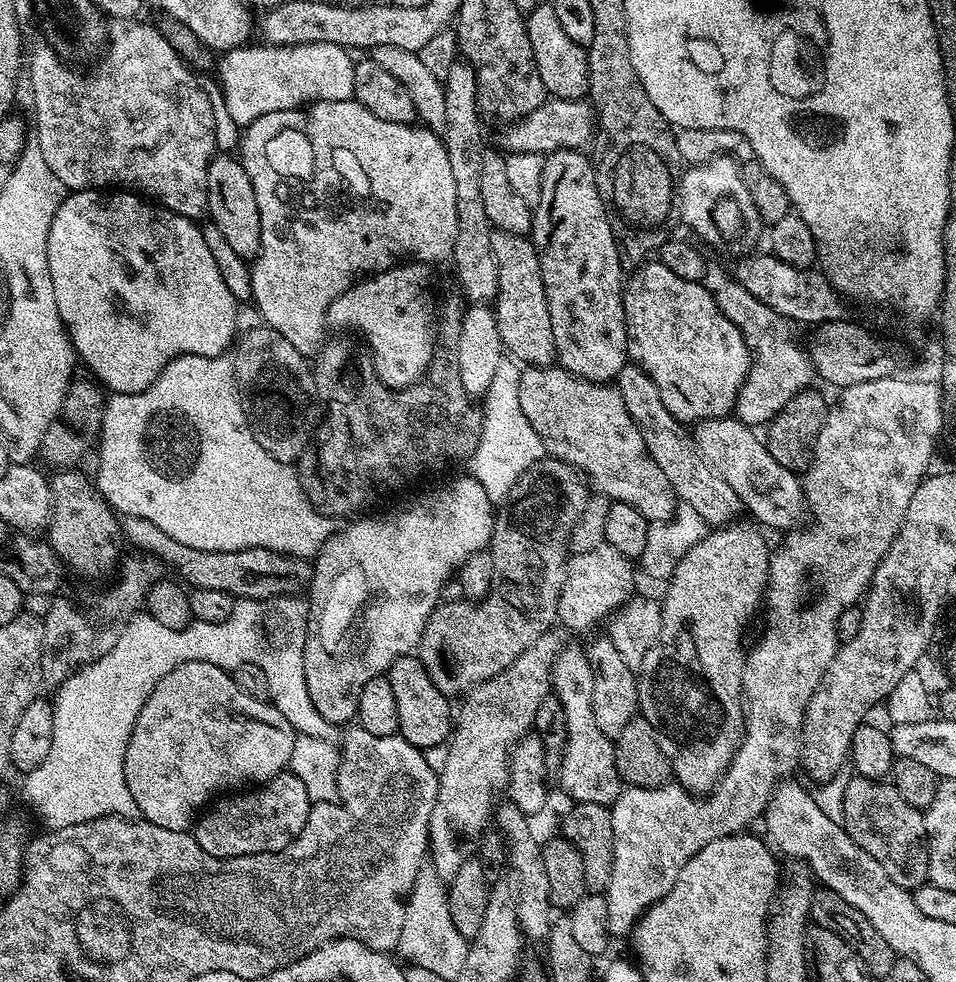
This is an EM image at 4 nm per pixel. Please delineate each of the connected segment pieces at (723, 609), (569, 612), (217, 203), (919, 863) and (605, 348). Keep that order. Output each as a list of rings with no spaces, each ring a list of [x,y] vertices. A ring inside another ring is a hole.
[[[737,518],[730,524],[705,531],[704,537],[676,561],[671,569],[668,593],[662,596],[660,605],[660,613],[664,615],[660,637],[638,670],[639,715],[654,726],[658,746],[662,746],[662,754],[666,754],[670,762],[675,783],[693,794],[707,794],[720,783],[744,735],[746,708],[742,703],[742,689],[746,648],[740,643],[756,607],[766,596],[770,544],[768,548],[763,534],[751,519]]]
[[[601,542],[586,554],[575,554],[567,561],[565,584],[561,586],[557,614],[559,623],[580,632],[592,628],[599,620],[607,621],[621,606],[628,603],[632,592],[633,561],[608,543]]]
[[[235,155],[212,157],[208,171],[208,211],[212,224],[224,244],[240,260],[251,262],[260,253],[262,246],[262,222],[258,214],[258,198],[254,198],[254,186],[250,174],[246,174],[244,165]]]
[[[851,777],[843,790],[843,826],[895,885],[915,890],[927,883],[929,858],[923,811],[911,807],[889,781]]]
[[[542,188],[544,200],[538,198],[532,214],[532,230],[530,239],[536,245],[540,254],[540,269],[542,270],[542,282],[546,290],[546,306],[550,310],[550,330],[554,330],[554,346],[556,347],[556,360],[559,367],[565,368],[570,374],[574,374],[583,380],[589,380],[595,384],[606,384],[617,379],[624,367],[630,364],[628,354],[628,327],[624,317],[624,290],[626,287],[626,272],[620,269],[622,252],[612,247],[612,238],[609,236],[608,226],[604,220],[604,213],[600,208],[600,201],[596,199],[595,188]]]

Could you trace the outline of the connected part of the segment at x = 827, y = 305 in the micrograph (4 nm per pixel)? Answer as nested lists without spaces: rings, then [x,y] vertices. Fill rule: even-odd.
[[[765,254],[765,256],[752,256],[749,260],[740,260],[736,264],[735,283],[746,286],[758,302],[766,302],[770,310],[774,310],[784,319],[792,321],[793,325],[827,324],[834,320],[845,319],[845,301],[839,292],[832,287],[828,277],[823,271],[811,268],[795,268],[786,262],[782,262],[778,257]]]

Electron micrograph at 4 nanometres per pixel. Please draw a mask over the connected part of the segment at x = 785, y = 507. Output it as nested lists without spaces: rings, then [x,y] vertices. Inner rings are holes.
[[[721,418],[715,422],[697,423],[694,428],[694,443],[708,465],[719,476],[726,478],[728,485],[734,489],[734,494],[738,494],[747,515],[757,525],[765,529],[795,529],[801,523],[799,520],[806,516],[801,477],[786,470],[786,466],[778,466],[767,443],[761,437],[759,440],[752,432],[755,431],[741,420]]]

